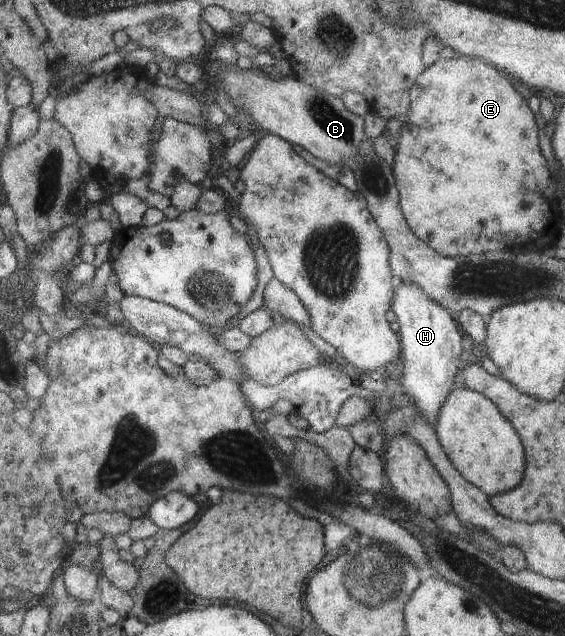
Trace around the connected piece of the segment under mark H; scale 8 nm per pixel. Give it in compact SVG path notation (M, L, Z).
M396 281L392 310L400 326L401 338L404 339L405 366L400 384L405 398L410 398L418 412L436 428L454 382L462 338L448 314L448 309L434 300L422 287L410 281Z

